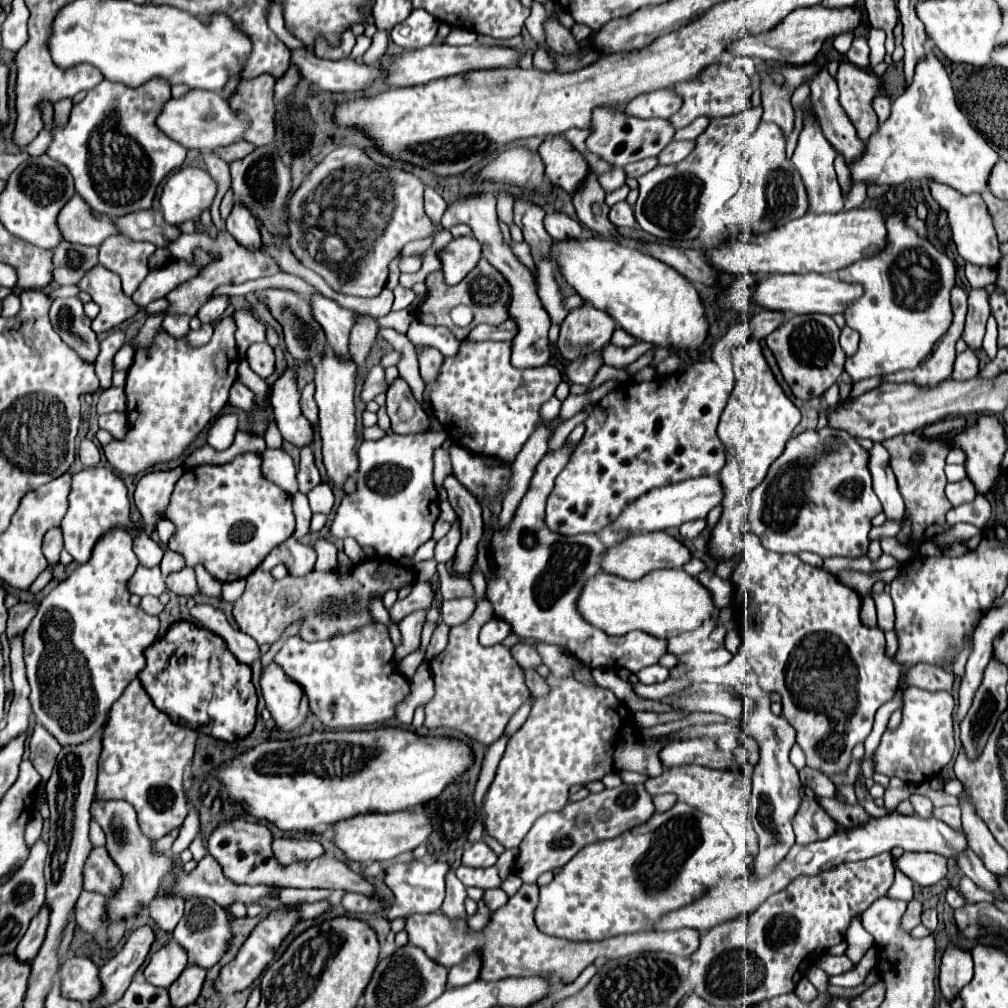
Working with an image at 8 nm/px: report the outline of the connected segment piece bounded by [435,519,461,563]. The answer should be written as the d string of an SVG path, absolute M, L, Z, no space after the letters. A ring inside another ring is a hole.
M459 519L451 525L449 533L437 541L437 547L435 547L435 561L437 563L449 563L455 555L455 549L461 541L461 525L459 525Z

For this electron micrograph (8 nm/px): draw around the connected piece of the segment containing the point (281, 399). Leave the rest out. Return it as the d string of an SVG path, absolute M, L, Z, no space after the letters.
M285 371L273 385L271 407L275 413L275 423L285 441L295 447L307 447L313 441L313 425L303 417L299 407L299 389L295 383L295 373Z

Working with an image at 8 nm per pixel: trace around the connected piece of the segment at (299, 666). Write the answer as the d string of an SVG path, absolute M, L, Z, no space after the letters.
M373 623L347 635L325 641L303 641L289 637L275 663L303 687L309 699L309 711L331 729L361 729L395 717L395 709L409 695L409 681L395 671L393 643L387 627Z

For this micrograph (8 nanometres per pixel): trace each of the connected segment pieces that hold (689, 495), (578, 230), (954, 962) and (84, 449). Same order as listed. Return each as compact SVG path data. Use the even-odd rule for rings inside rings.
M695 477L687 479L681 483L673 483L669 487L657 487L653 491L647 491L641 495L641 499L635 499L621 511L619 519L609 523L609 531L619 533L619 531L631 531L631 533L641 533L641 531L659 531L659 529L669 529L669 527L681 527L687 521L695 519L705 519L707 513L721 503L723 489L717 477Z
M547 213L545 215L545 229L553 239L565 237L581 237L583 227L579 221L571 219L567 213Z
M949 945L941 959L941 973L939 973L941 995L945 997L945 1001L951 1003L959 995L959 991L971 981L971 977L973 977L971 953Z
M83 439L81 447L79 447L79 459L81 459L81 463L85 467L95 467L99 463L99 459L101 459L101 453L99 453L99 449L97 449L97 445L93 441Z

